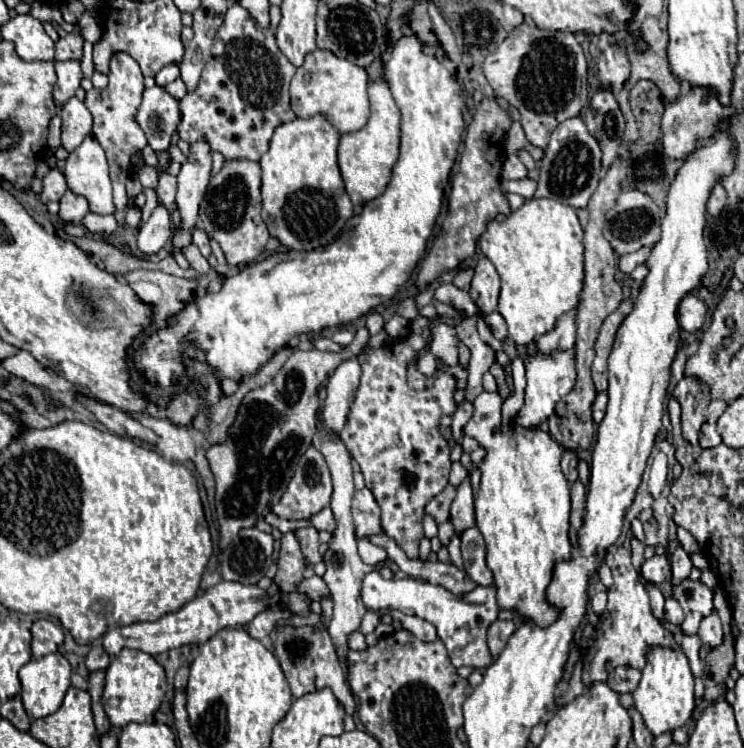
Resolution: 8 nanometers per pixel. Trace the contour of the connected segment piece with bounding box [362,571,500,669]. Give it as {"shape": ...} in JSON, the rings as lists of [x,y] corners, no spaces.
{"shape":[[[376,571],[368,573],[362,583],[362,601],[368,609],[400,609],[406,615],[416,615],[420,619],[430,621],[438,637],[448,649],[450,661],[454,667],[474,667],[486,669],[492,663],[488,645],[486,645],[486,631],[498,617],[498,603],[496,603],[496,587],[476,587],[466,595],[452,595],[440,585],[430,585],[422,579],[402,577],[402,579],[382,579]]]}

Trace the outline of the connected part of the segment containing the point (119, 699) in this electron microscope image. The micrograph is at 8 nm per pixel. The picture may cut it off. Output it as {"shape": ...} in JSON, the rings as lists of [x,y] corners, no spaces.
{"shape":[[[122,649],[120,655],[106,669],[106,685],[104,685],[104,711],[108,721],[122,729],[124,725],[136,721],[144,723],[154,717],[160,703],[166,695],[166,675],[164,669],[156,663],[156,659],[144,651]]]}

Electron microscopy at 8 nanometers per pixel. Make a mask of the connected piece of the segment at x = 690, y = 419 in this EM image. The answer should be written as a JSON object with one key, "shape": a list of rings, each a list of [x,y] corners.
{"shape":[[[684,377],[672,391],[672,395],[682,405],[682,435],[692,445],[698,445],[698,433],[708,415],[708,387],[704,383],[696,383],[696,379]]]}

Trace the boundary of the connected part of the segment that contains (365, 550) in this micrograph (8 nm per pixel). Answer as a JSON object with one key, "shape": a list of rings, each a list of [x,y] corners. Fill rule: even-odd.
{"shape":[[[367,539],[358,540],[358,553],[362,561],[369,565],[388,559],[384,549],[370,543]]]}

